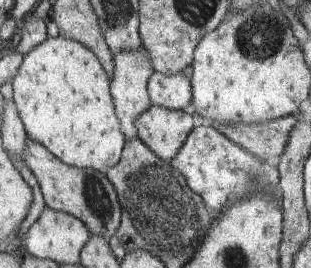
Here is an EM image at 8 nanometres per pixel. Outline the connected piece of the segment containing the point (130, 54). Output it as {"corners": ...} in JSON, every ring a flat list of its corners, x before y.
{"corners":[[144,46,130,47,115,54,115,73,111,79,111,93,115,99,115,109,123,124,123,131,128,141,139,137,135,124,138,117,153,104,149,93,149,82,156,71,152,55]]}

